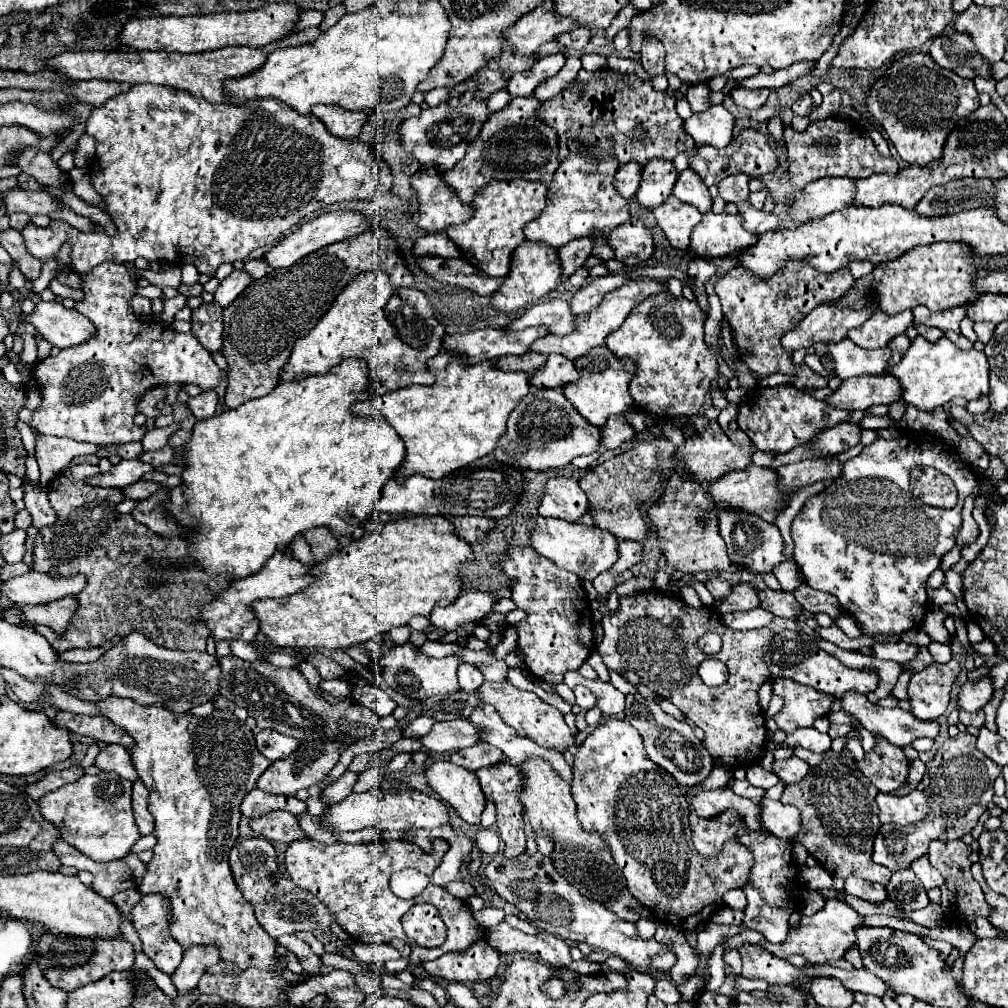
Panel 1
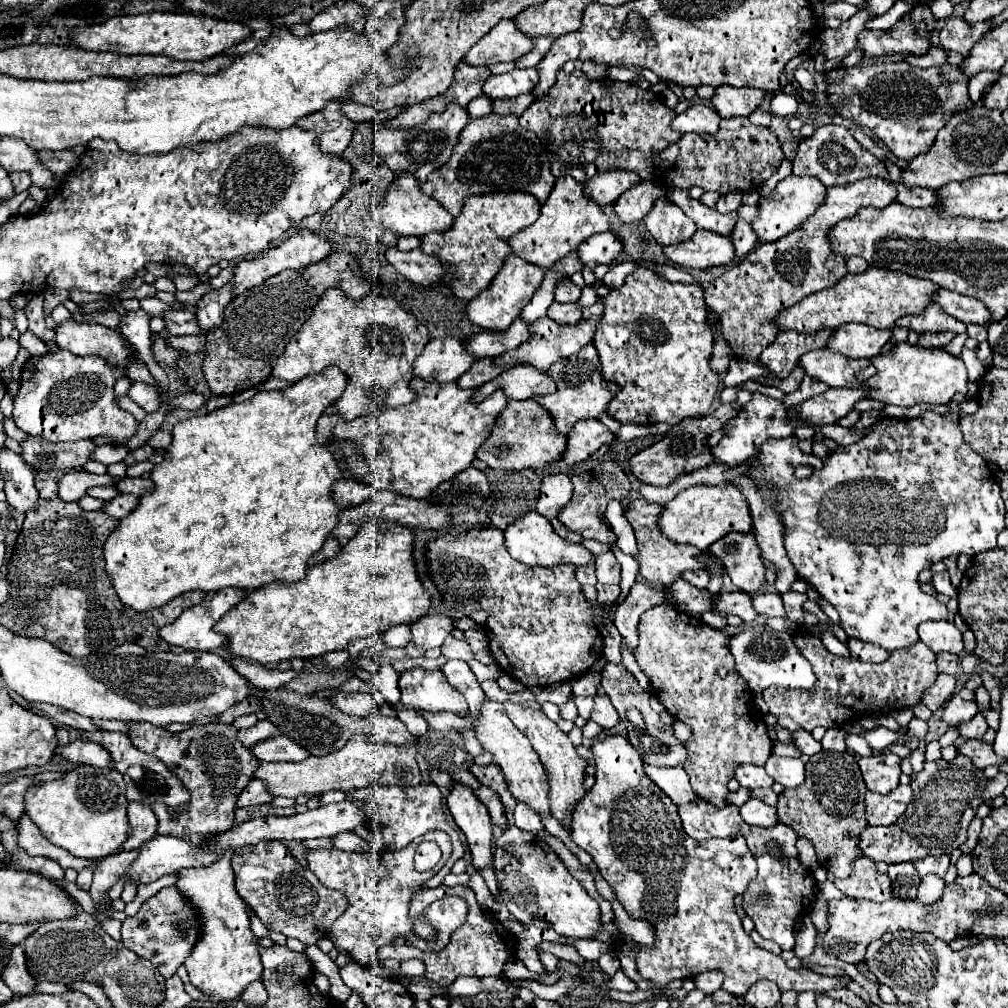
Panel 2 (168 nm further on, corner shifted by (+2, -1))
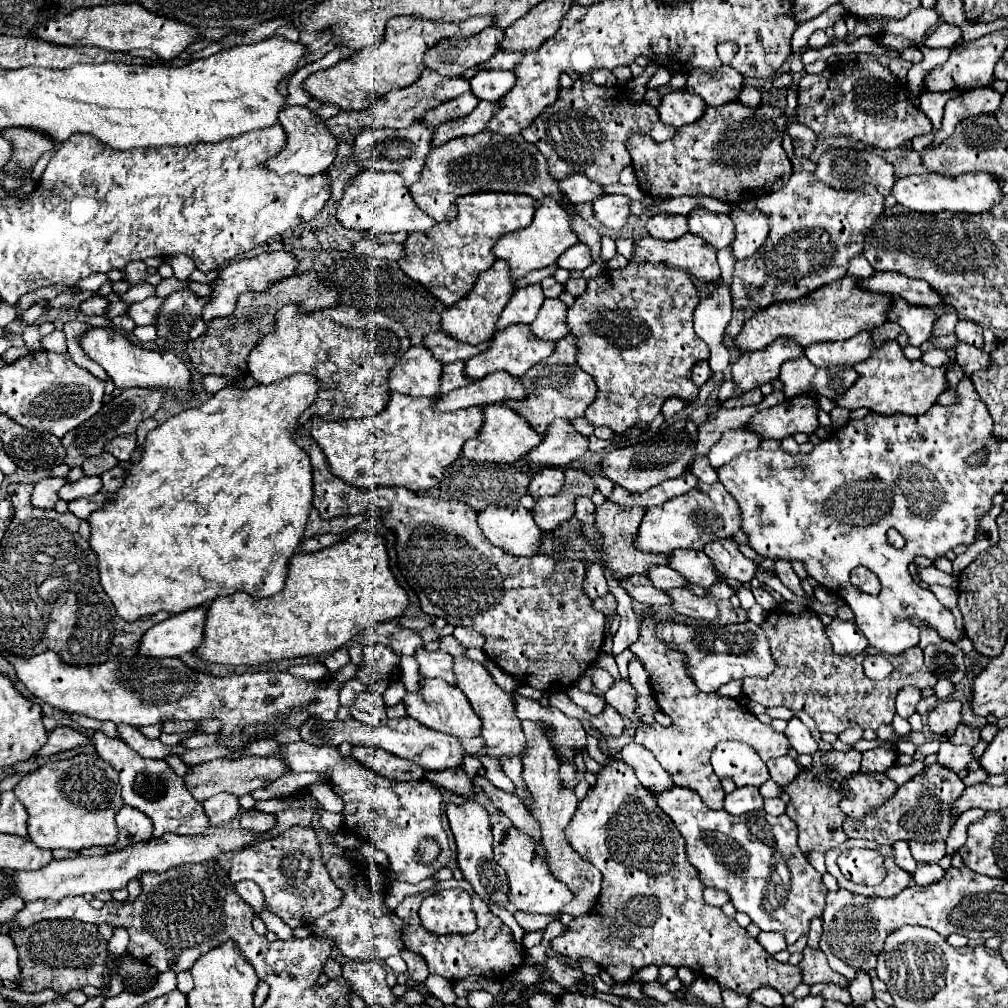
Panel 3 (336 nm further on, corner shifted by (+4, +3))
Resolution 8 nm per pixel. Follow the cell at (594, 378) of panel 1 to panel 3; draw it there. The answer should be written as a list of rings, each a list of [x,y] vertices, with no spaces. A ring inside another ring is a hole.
[[[572,336],[560,338],[558,344],[554,346],[552,356],[544,358],[540,364],[534,364],[524,376],[518,378],[524,384],[528,396],[522,400],[506,402],[508,408],[512,408],[520,416],[524,416],[524,420],[528,420],[528,424],[532,424],[532,428],[540,434],[556,418],[574,420],[578,416],[584,416],[586,408],[592,404],[592,400],[596,396],[596,384],[594,384],[592,376],[588,376],[586,372],[582,372],[578,368],[576,354],[578,354],[578,348],[576,348]]]

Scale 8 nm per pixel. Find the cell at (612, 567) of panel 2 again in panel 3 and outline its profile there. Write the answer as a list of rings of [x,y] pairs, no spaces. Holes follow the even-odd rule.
[[[598,564],[586,568],[586,578],[582,582],[582,588],[584,588],[584,592],[588,594],[590,600],[596,600],[596,598],[604,596],[608,592],[608,584],[606,584],[606,578],[604,578],[604,568],[598,566]]]

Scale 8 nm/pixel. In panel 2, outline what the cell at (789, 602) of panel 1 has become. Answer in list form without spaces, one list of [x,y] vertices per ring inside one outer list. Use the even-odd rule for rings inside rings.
[[[746,592],[720,594],[716,598],[716,610],[722,614],[736,614],[744,622],[754,622],[758,618],[758,612],[752,606],[752,596]]]

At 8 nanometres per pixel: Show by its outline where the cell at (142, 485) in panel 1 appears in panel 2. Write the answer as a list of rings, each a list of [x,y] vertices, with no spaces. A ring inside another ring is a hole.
[[[96,486],[96,488],[90,488],[88,492],[86,492],[88,496],[92,496],[92,498],[100,498],[100,500],[112,500],[112,496],[114,494],[120,494],[120,490],[116,488],[116,486]]]

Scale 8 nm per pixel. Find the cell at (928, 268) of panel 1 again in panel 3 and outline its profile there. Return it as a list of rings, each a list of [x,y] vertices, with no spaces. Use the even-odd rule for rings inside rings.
[[[848,274],[842,280],[826,284],[796,302],[780,302],[780,304],[762,308],[750,320],[744,322],[742,332],[734,340],[734,346],[740,352],[758,352],[758,350],[764,350],[768,344],[772,344],[778,338],[790,338],[796,344],[800,344],[802,348],[806,348],[814,342],[848,340],[856,332],[878,328],[880,324],[884,324],[886,310],[892,300],[890,300],[890,296],[864,292],[856,286],[856,282],[858,282],[858,278]]]

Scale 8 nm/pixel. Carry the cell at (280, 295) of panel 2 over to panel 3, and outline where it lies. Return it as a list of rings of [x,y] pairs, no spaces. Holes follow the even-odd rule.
[[[306,272],[302,276],[290,276],[286,280],[276,282],[266,292],[240,294],[236,310],[230,316],[214,318],[212,322],[208,322],[208,328],[206,328],[206,332],[202,336],[188,342],[190,362],[202,374],[218,374],[218,376],[228,376],[232,380],[240,380],[240,378],[248,376],[246,356],[256,346],[256,342],[260,338],[264,338],[274,328],[274,314],[282,306],[296,304],[300,308],[300,312],[310,314],[314,310],[334,306],[336,300],[338,300],[336,290],[330,290],[330,288],[322,286],[316,280],[316,272]]]

